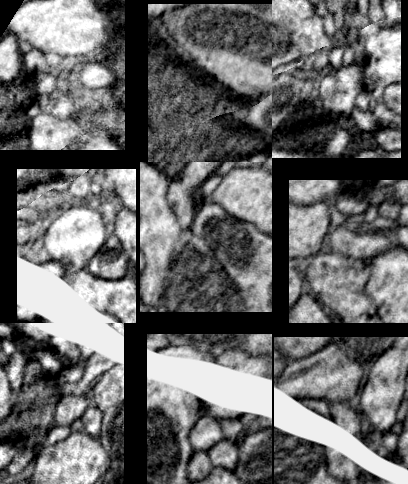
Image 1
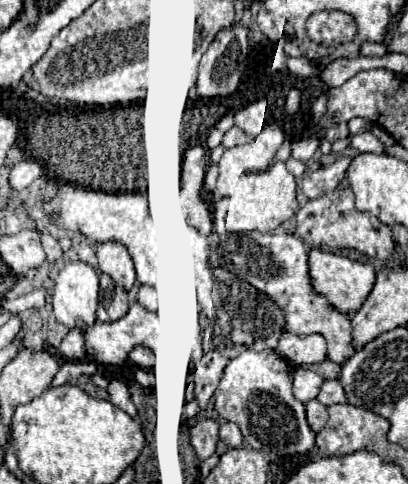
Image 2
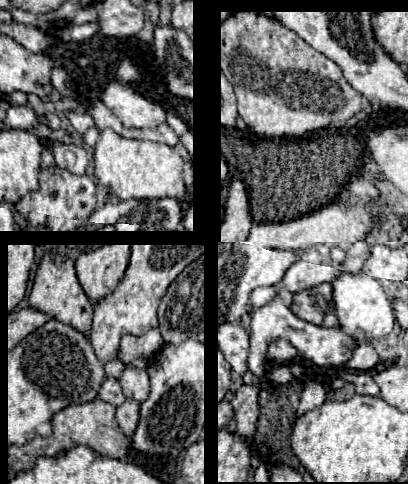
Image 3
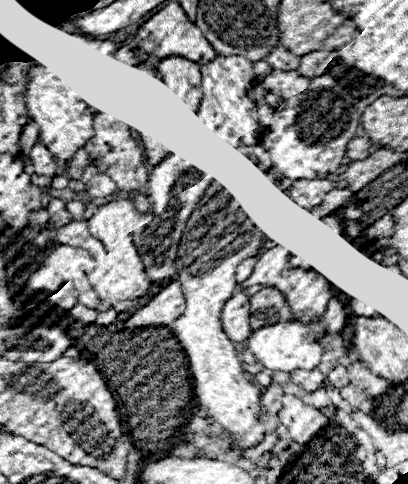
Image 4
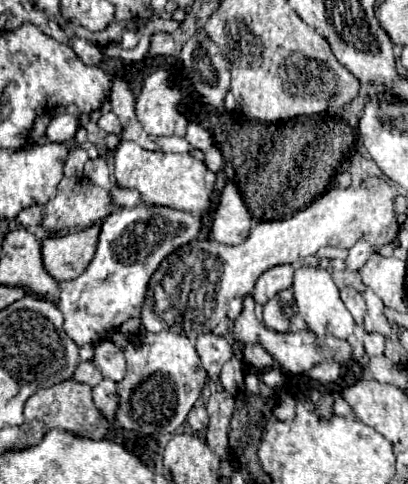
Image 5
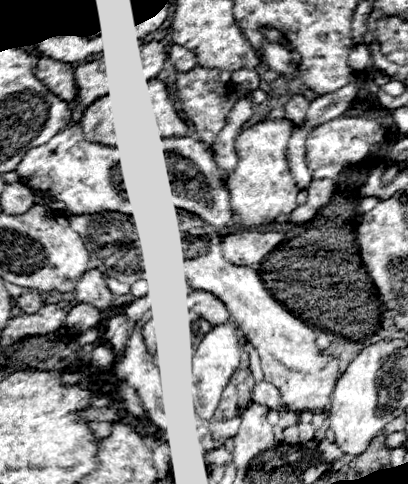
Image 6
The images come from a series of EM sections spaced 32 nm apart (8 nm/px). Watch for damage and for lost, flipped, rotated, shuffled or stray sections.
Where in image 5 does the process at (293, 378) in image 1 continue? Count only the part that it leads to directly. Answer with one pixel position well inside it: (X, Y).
(20, 267)

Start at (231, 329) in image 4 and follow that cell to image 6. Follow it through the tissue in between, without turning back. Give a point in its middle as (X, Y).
(206, 305)

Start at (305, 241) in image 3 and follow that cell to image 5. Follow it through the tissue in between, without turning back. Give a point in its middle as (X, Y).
(188, 296)

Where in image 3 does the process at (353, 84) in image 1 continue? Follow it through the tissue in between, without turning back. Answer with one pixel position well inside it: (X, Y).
(120, 17)

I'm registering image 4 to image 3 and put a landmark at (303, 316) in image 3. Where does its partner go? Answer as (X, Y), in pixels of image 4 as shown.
(273, 292)

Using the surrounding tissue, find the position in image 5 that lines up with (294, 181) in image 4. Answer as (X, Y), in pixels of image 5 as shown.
(193, 343)

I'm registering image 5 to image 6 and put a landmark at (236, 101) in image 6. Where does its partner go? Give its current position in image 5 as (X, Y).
(89, 176)

